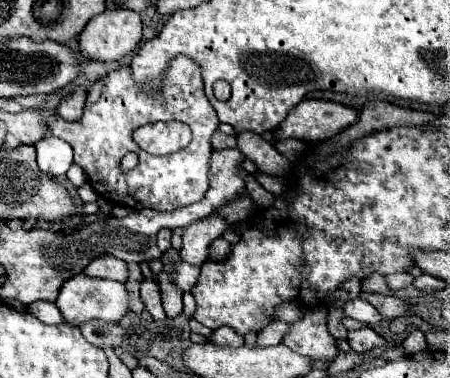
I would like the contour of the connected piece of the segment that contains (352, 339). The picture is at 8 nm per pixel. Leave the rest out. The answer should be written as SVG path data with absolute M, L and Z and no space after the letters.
M361 327L361 329L357 329L357 331L349 331L347 343L351 345L353 351L365 353L365 351L371 351L371 349L375 349L375 347L385 345L385 339L383 339L381 335L377 335L371 327Z

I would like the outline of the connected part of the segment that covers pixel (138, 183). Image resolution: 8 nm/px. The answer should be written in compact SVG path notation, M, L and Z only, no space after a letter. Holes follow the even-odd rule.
M177 57L169 65L169 73L163 81L163 91L155 97L149 97L137 91L137 85L131 81L129 67L109 73L105 79L97 81L85 101L83 117L75 123L59 119L59 115L47 117L49 131L63 141L67 141L75 151L75 163L83 167L87 181L97 191L103 185L105 197L111 203L129 207L129 209L155 209L155 211L173 211L195 201L201 201L209 189L209 159L213 153L211 137L219 127L215 109L209 105L203 93L203 81L199 65L189 57ZM157 121L183 121L191 127L191 143L171 155L151 155L143 151L133 141L133 131ZM125 153L137 153L139 165L129 171L119 171L119 161Z

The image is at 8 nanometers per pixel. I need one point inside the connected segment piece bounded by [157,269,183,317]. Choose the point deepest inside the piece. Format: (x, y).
(171, 295)

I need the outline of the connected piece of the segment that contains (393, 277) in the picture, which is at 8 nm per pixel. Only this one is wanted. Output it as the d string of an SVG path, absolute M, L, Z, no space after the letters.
M391 273L391 275L385 275L385 283L393 289L393 291L399 291L407 285L413 283L413 277L409 273Z

